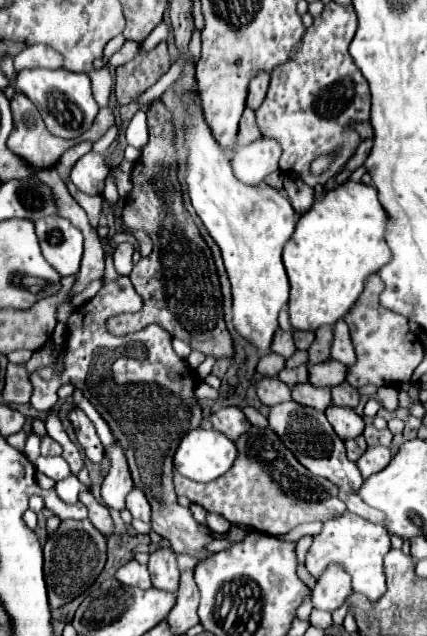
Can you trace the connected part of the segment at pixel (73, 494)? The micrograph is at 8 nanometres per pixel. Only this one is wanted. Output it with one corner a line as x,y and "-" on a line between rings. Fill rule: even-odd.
69,475
67,479
59,481
55,489
57,489
59,499
63,499
65,503
75,505
75,503
79,503
79,493
87,491
89,487
87,487
87,485
83,485
83,483
81,483
81,481
79,481
75,475

